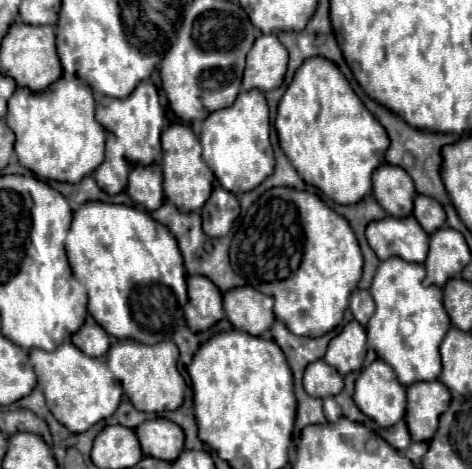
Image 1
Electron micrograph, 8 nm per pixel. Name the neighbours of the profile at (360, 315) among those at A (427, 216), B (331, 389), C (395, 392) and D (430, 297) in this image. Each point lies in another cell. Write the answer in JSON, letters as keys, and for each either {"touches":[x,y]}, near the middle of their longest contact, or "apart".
{"A":"apart","B":"apart","C":"apart","D":{"touches":[375,306]}}

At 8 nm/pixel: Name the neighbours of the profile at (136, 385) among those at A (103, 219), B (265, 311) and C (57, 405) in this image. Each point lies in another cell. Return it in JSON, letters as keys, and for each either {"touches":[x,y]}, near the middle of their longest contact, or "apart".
{"A":{"touches":[157,341]},"B":"apart","C":{"touches":[115,376]}}

